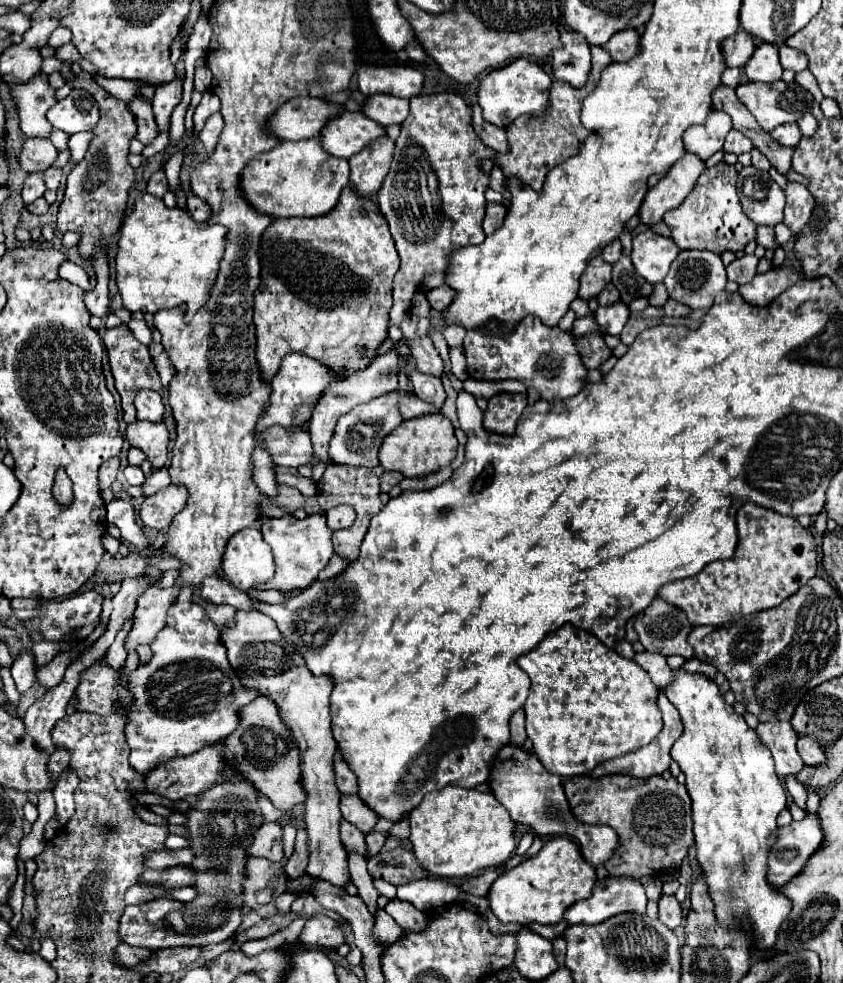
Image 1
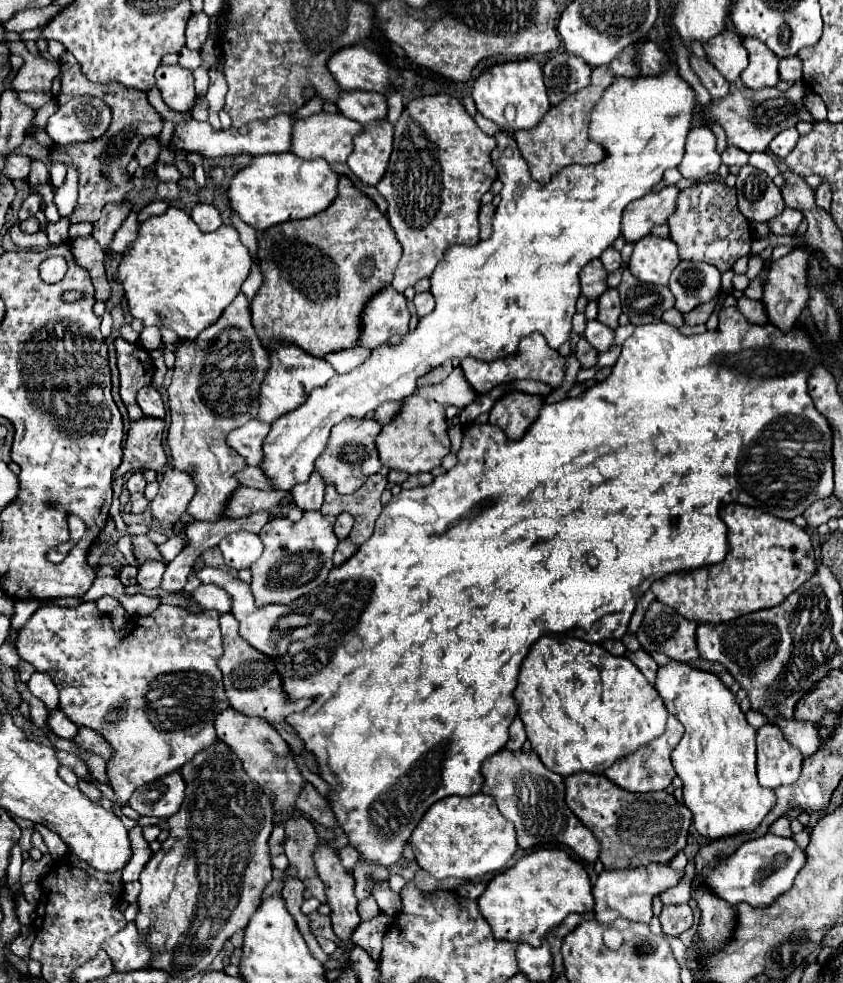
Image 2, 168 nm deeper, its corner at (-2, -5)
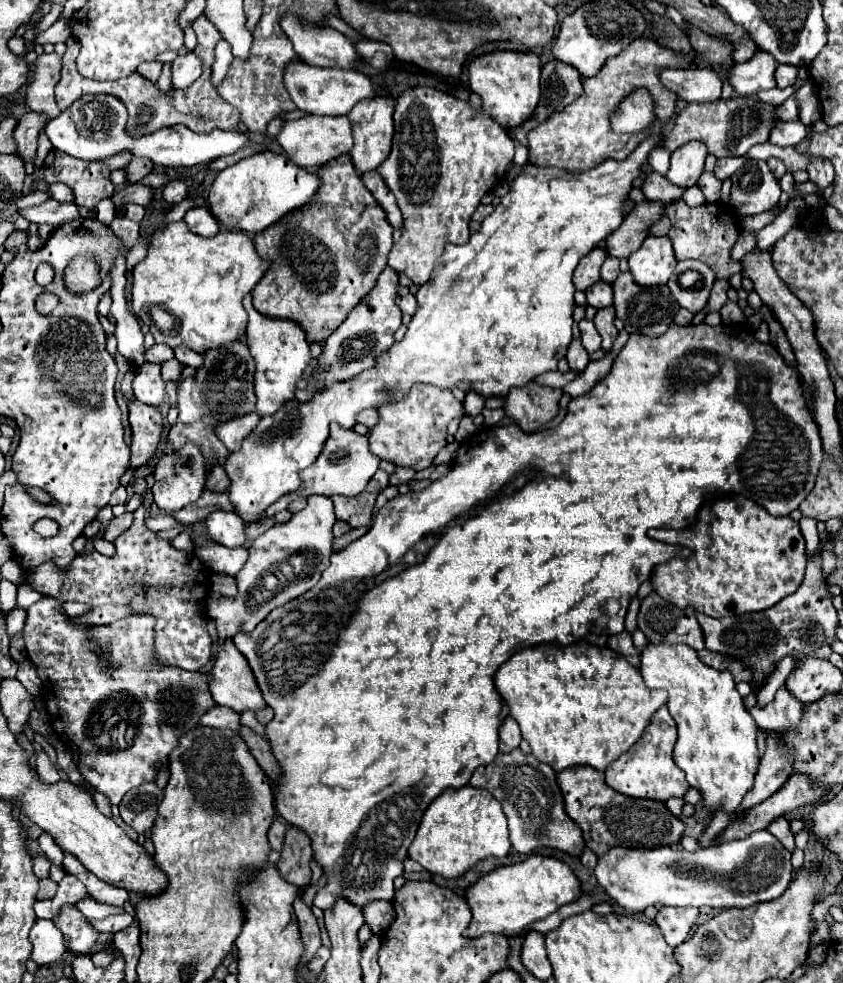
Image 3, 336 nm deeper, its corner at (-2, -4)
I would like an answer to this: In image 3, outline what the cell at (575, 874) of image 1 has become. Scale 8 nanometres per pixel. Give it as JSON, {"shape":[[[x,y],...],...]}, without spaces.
{"shape":[[[528,856],[526,860],[516,862],[512,866],[498,866],[494,870],[490,870],[488,874],[480,876],[478,882],[472,884],[466,890],[464,898],[466,898],[468,908],[472,912],[472,920],[470,920],[468,928],[464,930],[464,936],[466,938],[478,938],[478,936],[488,934],[488,932],[492,932],[492,934],[504,934],[504,936],[516,936],[526,926],[530,926],[532,922],[536,922],[540,918],[546,918],[548,914],[556,912],[560,906],[578,900],[580,894],[582,894],[582,890],[580,890],[580,882],[578,882],[576,874],[564,862],[560,862],[556,858]]]}

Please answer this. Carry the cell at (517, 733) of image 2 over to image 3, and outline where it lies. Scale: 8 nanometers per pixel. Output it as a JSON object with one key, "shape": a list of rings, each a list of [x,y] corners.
{"shape":[[[508,716],[500,726],[500,752],[510,752],[510,750],[518,748],[520,740],[522,740],[522,736],[520,736],[518,724]]]}

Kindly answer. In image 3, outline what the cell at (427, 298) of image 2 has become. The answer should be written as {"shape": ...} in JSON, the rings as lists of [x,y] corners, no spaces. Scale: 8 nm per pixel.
{"shape":[[[412,294],[406,296],[396,296],[396,306],[404,312],[404,314],[414,314],[416,312],[416,298]]]}

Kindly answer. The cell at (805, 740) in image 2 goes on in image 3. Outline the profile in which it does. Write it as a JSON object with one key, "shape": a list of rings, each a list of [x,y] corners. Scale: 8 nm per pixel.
{"shape":[[[782,686],[774,700],[764,708],[754,706],[748,710],[754,722],[766,732],[784,732],[790,726],[796,726],[802,718],[802,702],[794,694],[788,694],[786,686]]]}

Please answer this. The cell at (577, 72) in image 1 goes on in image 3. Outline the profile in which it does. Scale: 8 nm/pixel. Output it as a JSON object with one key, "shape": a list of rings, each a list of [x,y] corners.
{"shape":[[[550,60],[542,68],[540,92],[542,92],[542,96],[540,96],[538,108],[534,110],[532,118],[526,120],[524,124],[512,128],[512,136],[524,146],[528,146],[528,140],[526,140],[528,130],[546,122],[552,114],[562,112],[564,106],[568,106],[582,94],[582,78],[574,66]]]}

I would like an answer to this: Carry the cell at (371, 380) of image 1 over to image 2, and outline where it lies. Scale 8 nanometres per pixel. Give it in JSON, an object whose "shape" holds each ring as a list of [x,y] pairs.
{"shape":[[[312,471],[310,479],[306,483],[292,487],[292,499],[304,511],[320,509],[322,499],[324,499],[324,487],[326,487],[326,483],[324,483],[324,479],[320,479],[320,473]]]}

